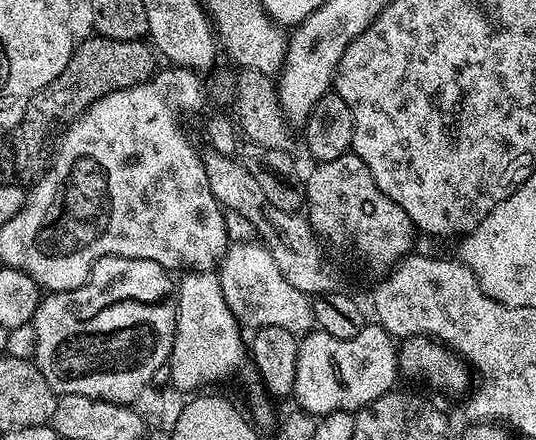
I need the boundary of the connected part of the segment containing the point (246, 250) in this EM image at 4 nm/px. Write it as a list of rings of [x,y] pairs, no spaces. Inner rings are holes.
[[[258,241],[228,245],[227,253],[219,260],[217,273],[225,304],[229,304],[233,316],[244,327],[276,326],[296,336],[311,333],[315,326],[311,298],[285,280],[266,246]]]

